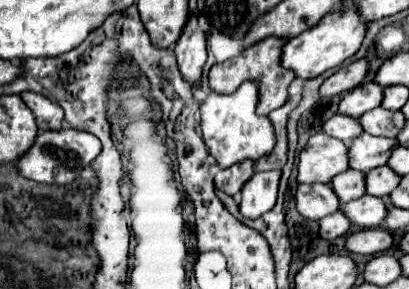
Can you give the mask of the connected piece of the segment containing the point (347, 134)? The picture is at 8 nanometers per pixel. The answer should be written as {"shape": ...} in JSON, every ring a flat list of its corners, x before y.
{"shape":[[334,115,334,117,330,117,324,125,322,125,322,131,326,133,326,135,330,135,330,137,336,137,336,139,340,139,340,141,344,141,346,145,348,143,352,143,352,139,356,139,362,131,360,131,360,127,358,127,358,123,356,123,356,119,352,119,352,117,344,117,344,115]]}

